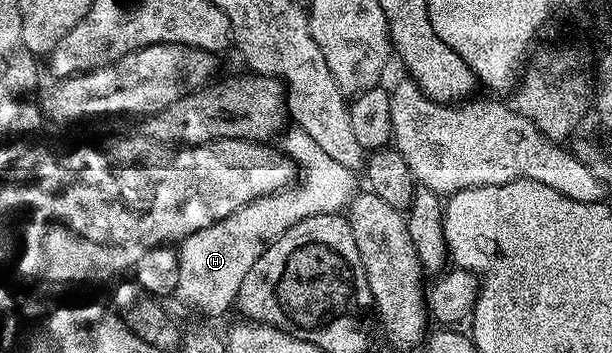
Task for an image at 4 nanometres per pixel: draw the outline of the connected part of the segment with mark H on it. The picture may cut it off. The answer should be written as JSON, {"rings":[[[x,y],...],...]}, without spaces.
{"rings":[[[290,128],[281,135],[280,141],[281,153],[296,164],[300,181],[276,194],[252,200],[232,212],[232,216],[183,238],[177,247],[180,280],[176,298],[184,305],[191,306],[198,313],[195,315],[203,319],[214,320],[210,318],[218,318],[232,310],[240,292],[240,284],[244,284],[244,276],[252,272],[252,264],[256,264],[267,246],[288,232],[292,224],[308,216],[342,214],[356,193],[355,171],[332,160],[332,156],[328,156],[328,152],[324,152],[324,148],[320,148],[320,144],[316,144],[308,132]]]}

